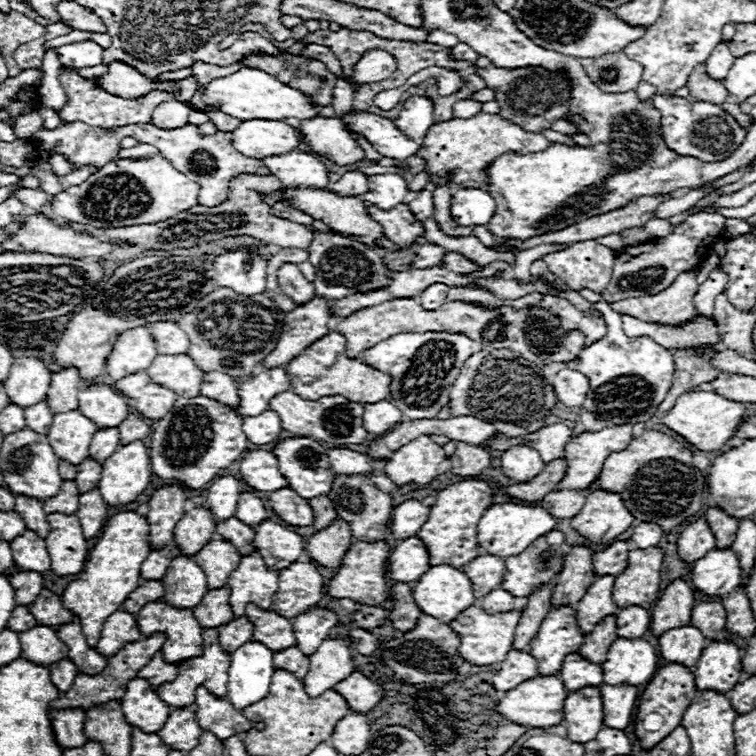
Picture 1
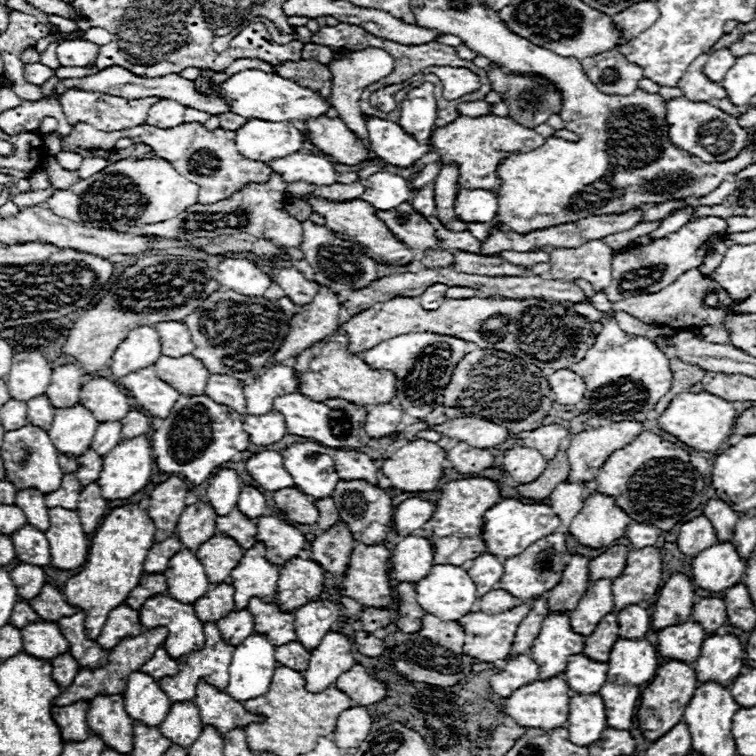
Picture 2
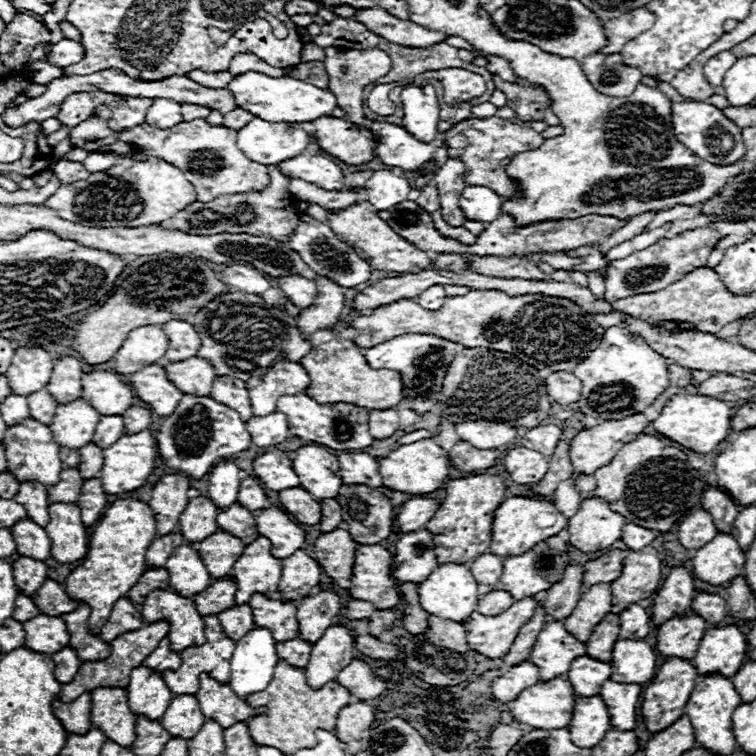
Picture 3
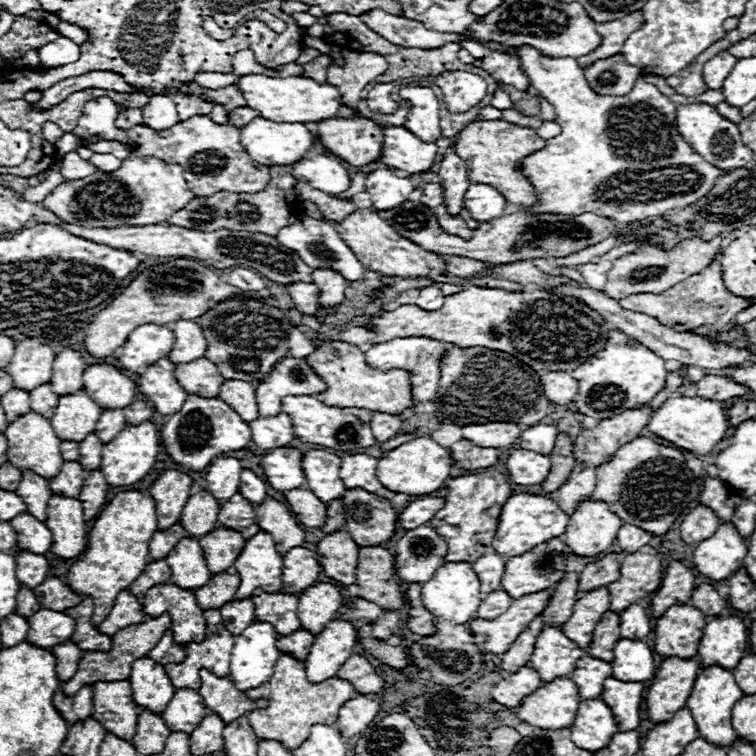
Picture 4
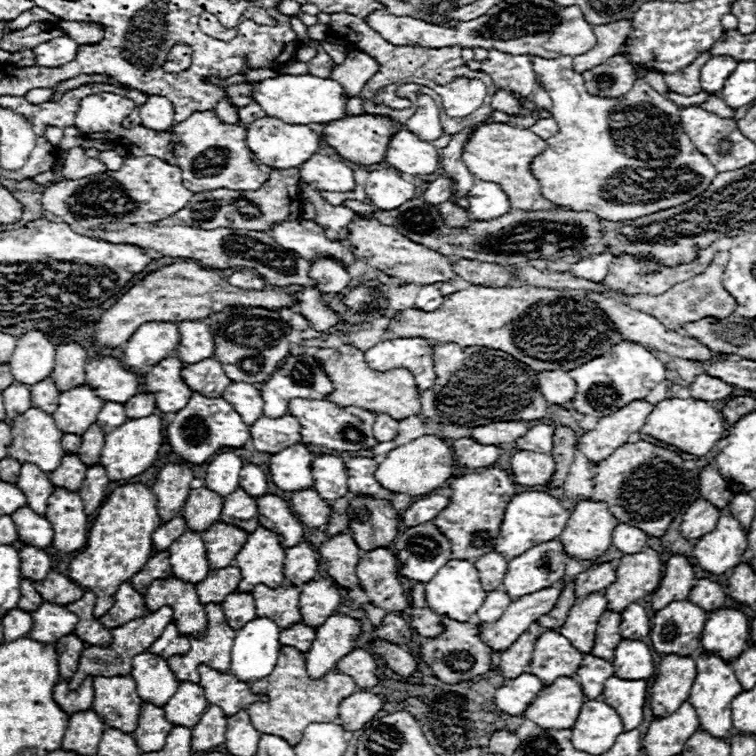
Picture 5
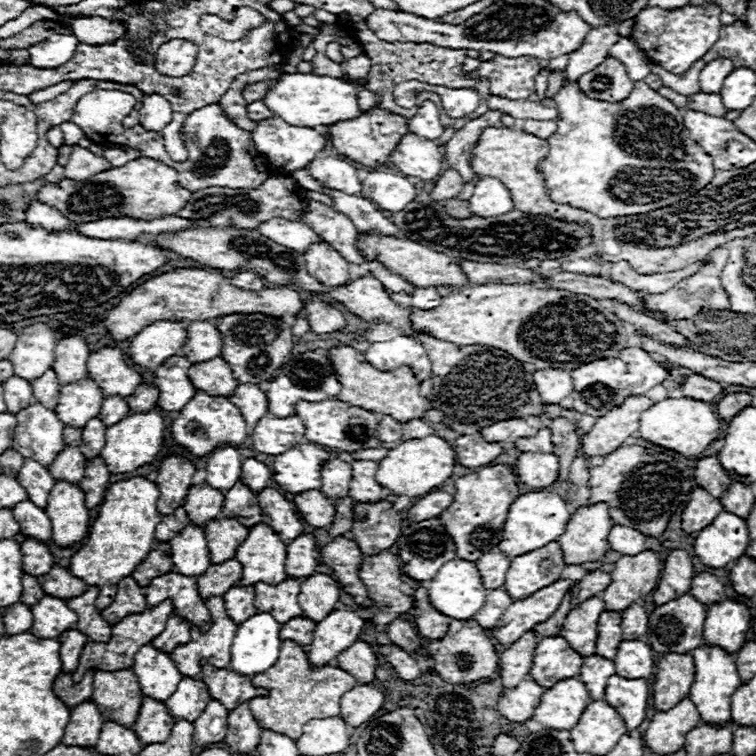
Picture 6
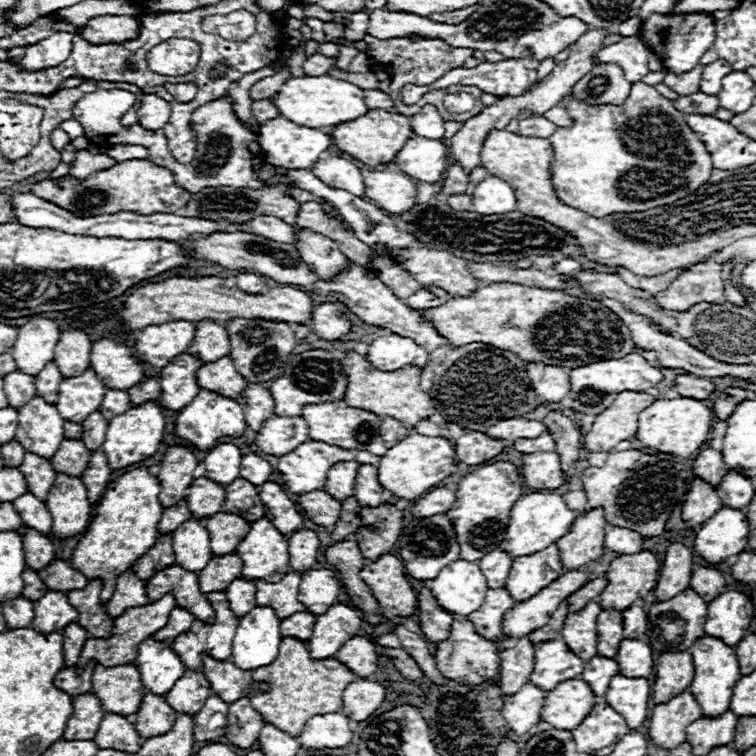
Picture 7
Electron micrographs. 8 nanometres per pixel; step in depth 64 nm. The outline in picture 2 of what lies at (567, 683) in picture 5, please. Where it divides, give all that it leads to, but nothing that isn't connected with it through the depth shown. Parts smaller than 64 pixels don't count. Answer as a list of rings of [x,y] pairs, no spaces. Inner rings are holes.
[[[554,676],[550,680],[536,680],[536,682],[530,682],[530,684],[518,688],[518,692],[514,692],[510,698],[506,698],[504,712],[510,718],[514,718],[520,726],[554,730],[554,728],[562,728],[568,720],[570,696],[572,696],[570,686],[560,676]]]

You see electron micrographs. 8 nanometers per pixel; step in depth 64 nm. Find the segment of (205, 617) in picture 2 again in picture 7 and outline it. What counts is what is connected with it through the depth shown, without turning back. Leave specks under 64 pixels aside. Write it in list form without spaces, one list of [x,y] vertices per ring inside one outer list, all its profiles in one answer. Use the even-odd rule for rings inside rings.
[[[226,554],[226,556],[212,556],[212,560],[198,572],[202,592],[220,592],[230,586],[234,578],[240,576],[242,570],[242,558],[236,554]]]

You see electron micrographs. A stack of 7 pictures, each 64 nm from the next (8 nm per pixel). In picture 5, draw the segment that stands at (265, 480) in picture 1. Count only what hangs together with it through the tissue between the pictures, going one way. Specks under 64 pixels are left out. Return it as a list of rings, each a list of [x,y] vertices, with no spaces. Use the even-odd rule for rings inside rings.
[[[294,444],[294,448],[278,452],[278,456],[270,458],[270,480],[284,492],[312,488],[312,458],[314,452],[310,452],[304,444]]]

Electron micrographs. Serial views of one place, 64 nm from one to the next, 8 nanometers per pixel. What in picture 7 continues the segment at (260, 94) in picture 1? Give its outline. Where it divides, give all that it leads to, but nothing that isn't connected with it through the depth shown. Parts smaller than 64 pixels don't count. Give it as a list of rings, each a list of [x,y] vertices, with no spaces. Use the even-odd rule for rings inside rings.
[[[292,76],[274,96],[274,104],[278,104],[278,110],[282,112],[284,118],[308,128],[334,126],[368,114],[368,106],[364,102],[364,90],[332,76],[304,76],[304,78]]]

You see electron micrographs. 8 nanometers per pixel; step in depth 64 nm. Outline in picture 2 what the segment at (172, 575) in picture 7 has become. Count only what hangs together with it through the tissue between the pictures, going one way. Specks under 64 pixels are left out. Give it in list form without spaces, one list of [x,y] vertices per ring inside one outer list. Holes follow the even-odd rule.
[[[156,594],[140,608],[144,628],[166,626],[168,638],[164,648],[170,656],[184,656],[190,650],[204,646],[204,624],[198,620],[194,606],[174,600],[168,594]]]

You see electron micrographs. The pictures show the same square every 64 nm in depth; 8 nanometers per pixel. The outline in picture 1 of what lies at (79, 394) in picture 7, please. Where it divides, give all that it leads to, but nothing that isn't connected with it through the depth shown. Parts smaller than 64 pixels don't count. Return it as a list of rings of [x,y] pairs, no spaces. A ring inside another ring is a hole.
[[[80,410],[54,414],[54,422],[48,432],[50,446],[54,446],[54,452],[58,452],[58,458],[80,464],[88,456],[90,440],[96,430],[96,424]]]

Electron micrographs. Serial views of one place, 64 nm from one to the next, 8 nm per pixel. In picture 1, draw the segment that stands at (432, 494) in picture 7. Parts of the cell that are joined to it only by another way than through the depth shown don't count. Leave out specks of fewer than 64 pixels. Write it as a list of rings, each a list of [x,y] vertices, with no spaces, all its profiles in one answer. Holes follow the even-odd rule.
[[[412,498],[412,500],[402,502],[392,512],[392,522],[390,522],[392,536],[396,540],[414,536],[418,528],[422,528],[422,524],[428,520],[428,516],[430,516],[430,508],[424,506],[420,500]]]

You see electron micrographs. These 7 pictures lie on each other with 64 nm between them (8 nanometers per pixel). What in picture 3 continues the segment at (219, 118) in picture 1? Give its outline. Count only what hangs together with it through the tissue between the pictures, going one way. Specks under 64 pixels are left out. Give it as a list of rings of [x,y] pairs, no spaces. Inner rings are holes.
[[[236,108],[234,112],[224,114],[224,126],[240,130],[240,128],[244,128],[244,126],[246,126],[246,124],[248,124],[252,118],[254,118],[254,114],[250,114],[250,112],[242,110],[242,108]]]

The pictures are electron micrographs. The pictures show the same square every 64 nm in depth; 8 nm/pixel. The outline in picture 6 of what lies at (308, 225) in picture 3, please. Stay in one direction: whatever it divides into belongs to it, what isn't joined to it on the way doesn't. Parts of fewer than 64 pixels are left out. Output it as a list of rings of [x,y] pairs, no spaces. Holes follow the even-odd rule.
[[[272,218],[262,222],[258,226],[258,232],[274,240],[276,244],[286,244],[286,248],[294,248],[296,252],[304,252],[318,238],[318,234],[312,228],[304,226],[300,220],[288,222],[282,218]]]

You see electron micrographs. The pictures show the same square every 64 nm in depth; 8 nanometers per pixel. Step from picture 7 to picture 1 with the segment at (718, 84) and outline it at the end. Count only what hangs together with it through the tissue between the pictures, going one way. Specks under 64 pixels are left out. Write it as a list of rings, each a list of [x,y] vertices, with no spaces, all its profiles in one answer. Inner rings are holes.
[[[720,42],[718,48],[714,48],[714,52],[706,60],[706,74],[712,80],[724,80],[732,64],[734,64],[734,56],[728,50],[728,44]]]

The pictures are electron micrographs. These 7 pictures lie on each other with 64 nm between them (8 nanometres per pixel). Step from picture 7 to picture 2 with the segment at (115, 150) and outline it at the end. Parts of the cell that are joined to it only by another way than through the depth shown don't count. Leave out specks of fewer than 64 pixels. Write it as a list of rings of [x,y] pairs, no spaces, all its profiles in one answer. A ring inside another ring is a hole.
[[[86,158],[80,166],[80,174],[82,178],[86,176],[92,176],[94,172],[100,172],[102,168],[106,168],[110,164],[110,160],[104,160],[104,158]]]

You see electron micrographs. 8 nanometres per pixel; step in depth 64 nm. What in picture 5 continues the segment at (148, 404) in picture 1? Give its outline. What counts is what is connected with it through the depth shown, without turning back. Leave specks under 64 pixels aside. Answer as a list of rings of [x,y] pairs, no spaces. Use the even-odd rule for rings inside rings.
[[[166,358],[162,364],[156,364],[146,374],[144,390],[154,392],[156,406],[162,412],[178,412],[186,406],[186,400],[190,400],[192,390],[182,380],[180,372],[186,364],[182,364],[178,358]]]

